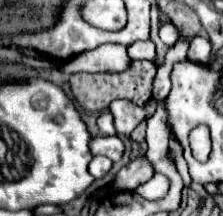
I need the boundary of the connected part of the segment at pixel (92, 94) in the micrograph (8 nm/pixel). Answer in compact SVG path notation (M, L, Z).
M132 60L130 68L120 72L120 74L106 74L106 72L96 72L96 74L74 74L70 76L70 86L72 86L72 98L78 106L90 110L90 112L100 112L104 102L112 102L114 98L126 98L134 104L146 104L152 96L152 80L156 76L156 66L148 60Z

